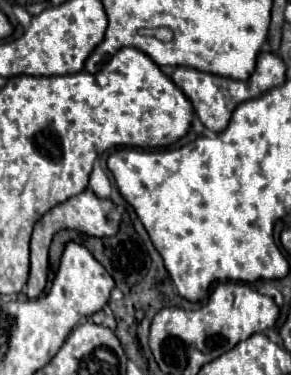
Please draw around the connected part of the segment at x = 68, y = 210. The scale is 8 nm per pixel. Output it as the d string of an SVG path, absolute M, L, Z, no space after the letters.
M85 188L81 194L57 204L55 208L51 208L47 214L43 214L43 218L35 224L33 228L33 236L31 236L31 270L29 270L29 280L27 280L27 296L29 298L37 298L45 284L47 284L47 252L49 252L49 244L55 236L55 232L63 230L63 228L71 228L89 236L97 236L97 238L105 238L105 236L113 236L119 230L119 212L115 210L113 202L101 200L95 196L95 192L91 188Z

